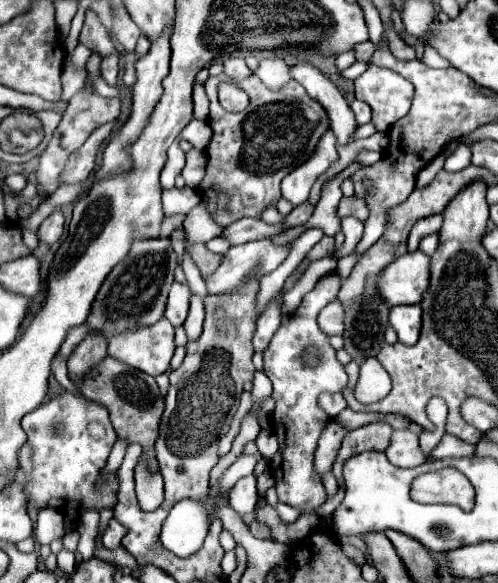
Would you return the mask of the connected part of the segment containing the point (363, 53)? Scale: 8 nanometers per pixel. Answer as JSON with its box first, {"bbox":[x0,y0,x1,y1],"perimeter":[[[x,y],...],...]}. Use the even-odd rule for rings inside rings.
{"bbox":[354,40,374,62],"perimeter":[[[368,40],[368,42],[362,42],[362,44],[356,44],[356,46],[354,46],[356,60],[370,62],[370,58],[372,58],[372,52],[374,52],[374,44],[372,44],[370,40]]]}

